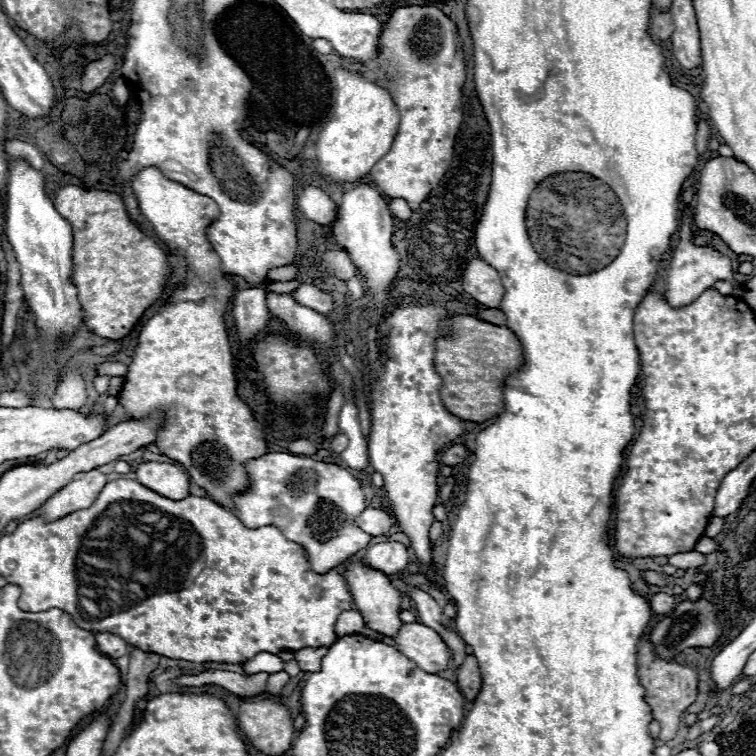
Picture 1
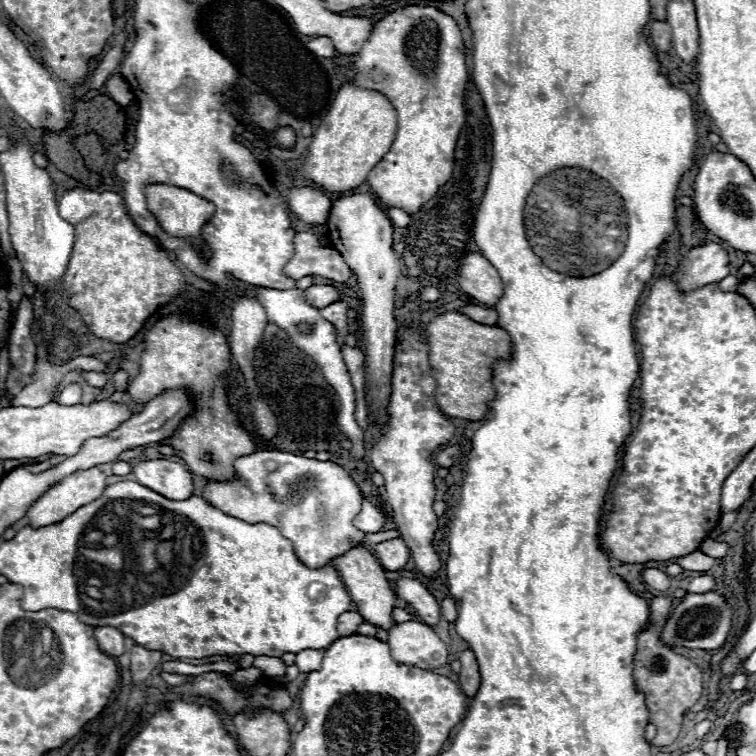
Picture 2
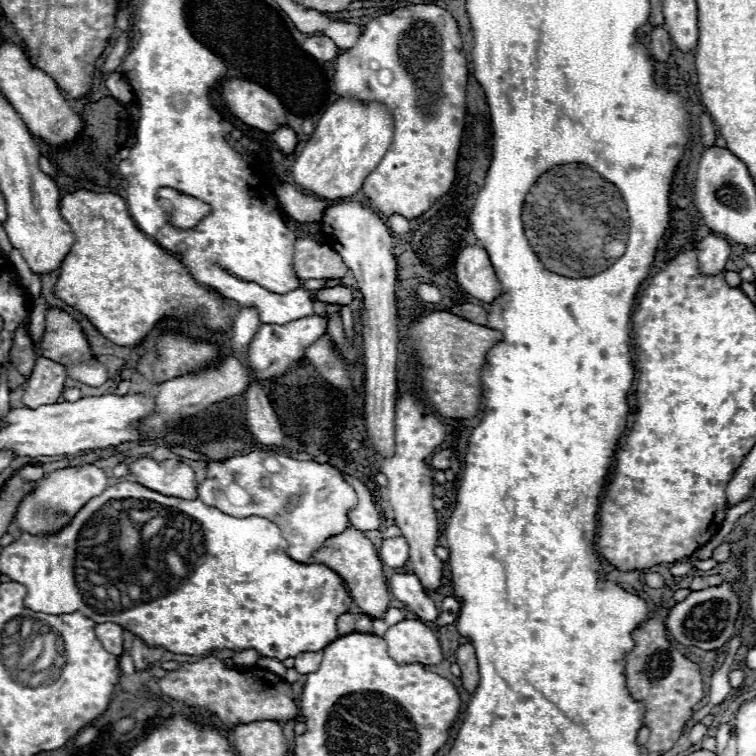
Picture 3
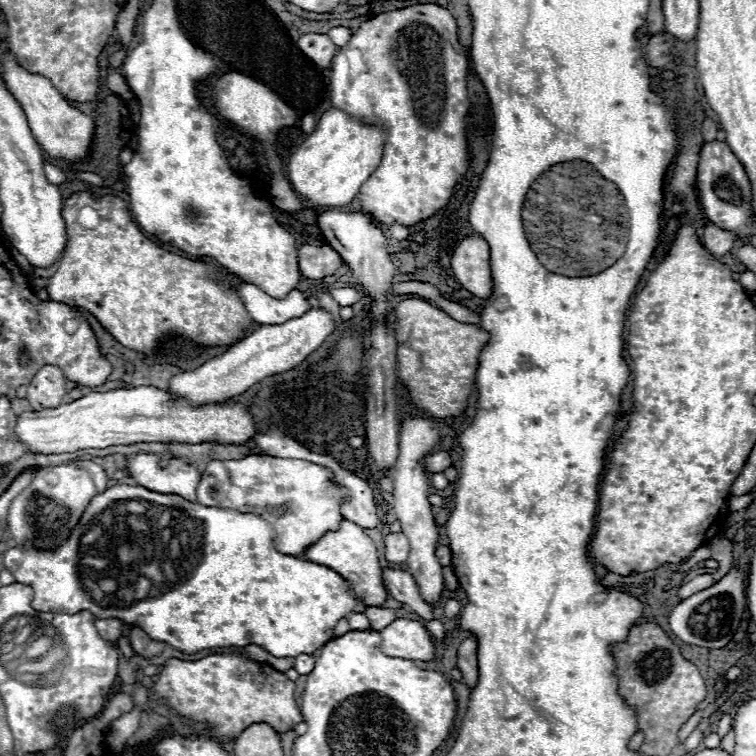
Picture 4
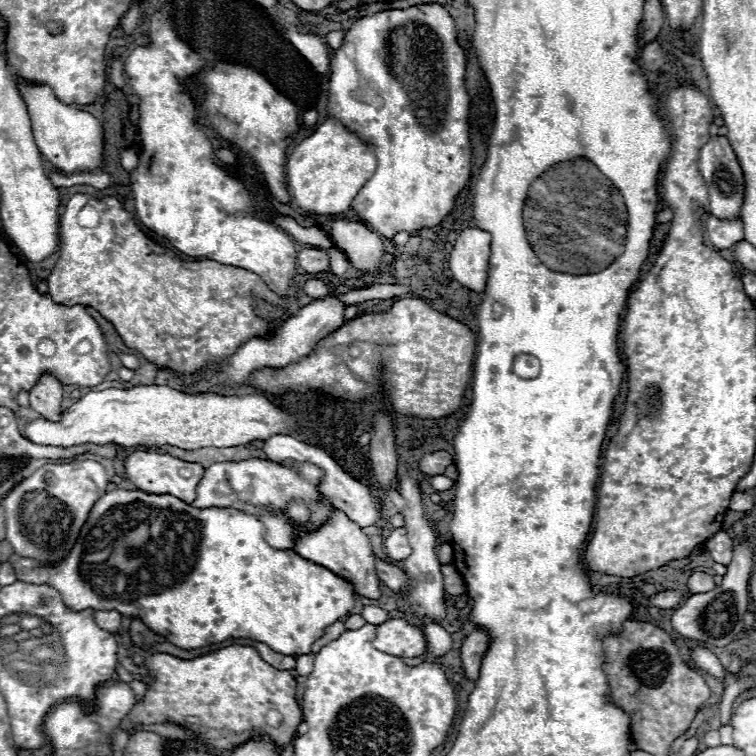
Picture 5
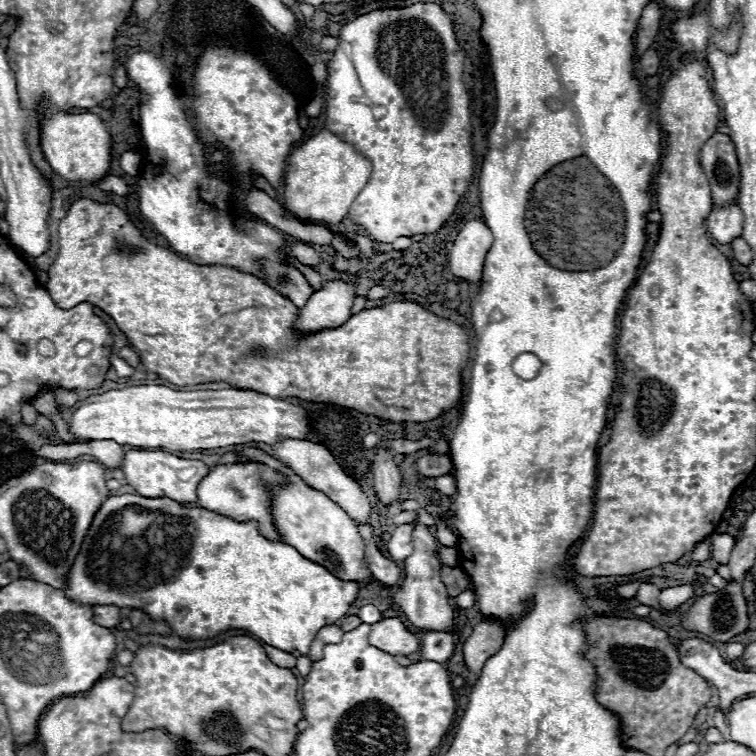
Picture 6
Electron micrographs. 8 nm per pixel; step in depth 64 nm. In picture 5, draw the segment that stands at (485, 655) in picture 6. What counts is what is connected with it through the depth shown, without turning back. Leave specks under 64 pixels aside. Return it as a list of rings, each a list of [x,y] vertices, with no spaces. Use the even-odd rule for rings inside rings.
[[[474,630],[460,648],[460,660],[462,660],[462,670],[466,674],[466,678],[470,678],[472,682],[478,680],[480,674],[480,662],[482,656],[488,648],[488,634],[484,630]]]

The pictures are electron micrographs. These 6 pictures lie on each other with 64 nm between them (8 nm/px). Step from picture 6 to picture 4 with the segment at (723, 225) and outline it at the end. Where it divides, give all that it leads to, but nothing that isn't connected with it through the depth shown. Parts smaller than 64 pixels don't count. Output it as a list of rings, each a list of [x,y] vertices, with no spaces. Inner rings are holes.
[[[710,224],[710,226],[704,230],[704,234],[702,234],[702,246],[704,246],[704,250],[706,250],[712,258],[716,258],[716,260],[720,260],[724,254],[728,254],[728,252],[732,250],[734,240],[736,240],[736,236],[734,236],[732,232],[720,230],[720,228],[714,226],[714,224]]]

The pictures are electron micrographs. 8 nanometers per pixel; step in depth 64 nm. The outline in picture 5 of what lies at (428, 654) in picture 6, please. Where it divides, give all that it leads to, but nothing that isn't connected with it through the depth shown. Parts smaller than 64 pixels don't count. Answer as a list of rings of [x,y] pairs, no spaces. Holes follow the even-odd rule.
[[[422,622],[422,630],[428,640],[428,650],[434,656],[442,656],[452,648],[452,638],[450,634],[436,622]]]

